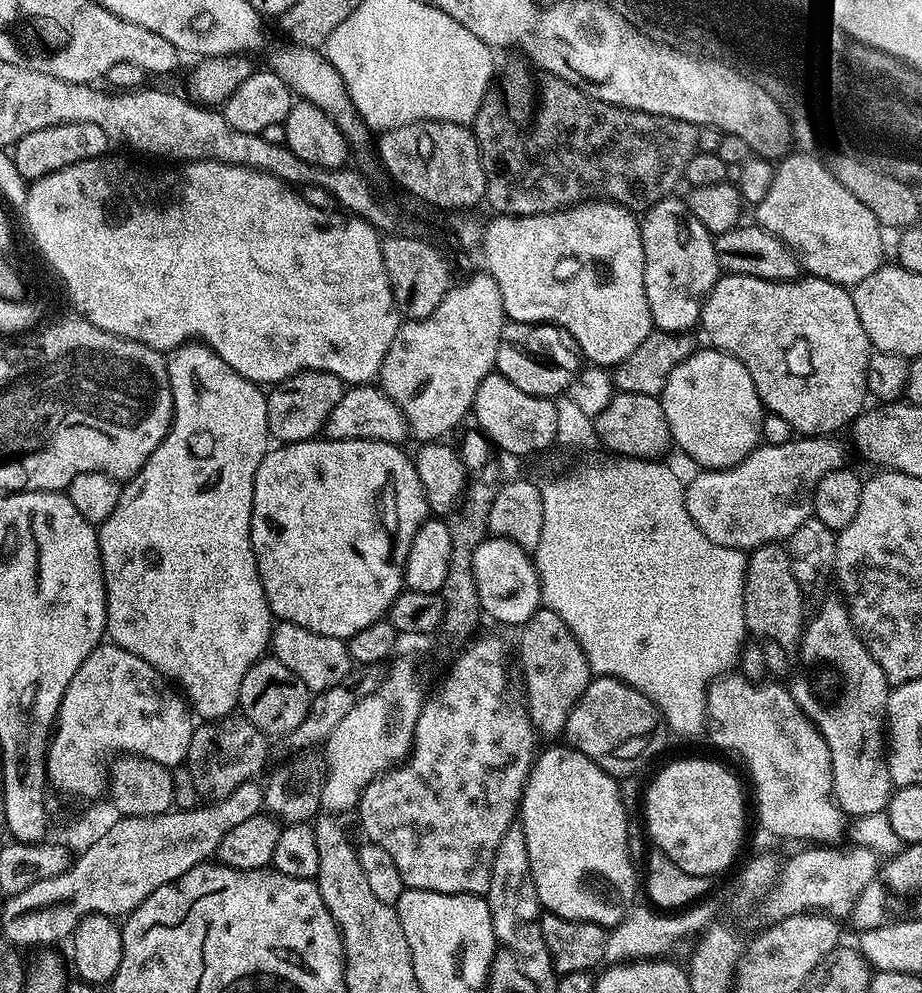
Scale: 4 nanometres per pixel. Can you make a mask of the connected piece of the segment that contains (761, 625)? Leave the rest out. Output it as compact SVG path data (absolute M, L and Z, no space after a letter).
M781 543L764 544L748 556L744 579L743 614L745 629L763 646L766 666L771 675L789 675L797 663L806 615L802 586L792 572L790 553Z

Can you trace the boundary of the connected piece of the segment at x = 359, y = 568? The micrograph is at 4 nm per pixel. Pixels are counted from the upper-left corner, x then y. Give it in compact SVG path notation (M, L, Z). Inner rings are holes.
M313 438L273 447L264 455L254 478L250 538L256 555L258 574L262 578L262 590L277 621L297 624L306 630L314 630L314 634L326 634L330 638L338 638L346 642L351 636L358 634L358 630L366 630L366 626L387 617L394 598L398 598L398 594L405 587L404 567L406 558L410 554L410 542L430 516L422 482L418 482L415 459L409 453L407 456L404 450L399 444L387 444L377 440Z

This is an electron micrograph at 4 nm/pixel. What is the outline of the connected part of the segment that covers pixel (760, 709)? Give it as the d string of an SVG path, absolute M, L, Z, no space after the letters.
M725 674L723 676L719 676L716 680L712 682L710 687L708 687L708 707L706 709L706 720L707 723L710 725L710 732L712 728L712 740L714 743L717 744L720 748L729 748L732 752L737 752L738 755L741 756L742 759L744 759L744 764L746 767L748 767L748 772L750 775L752 775L752 784L754 787L756 787L756 812L758 815L760 815L760 824L762 827L765 828L768 832L773 832L776 836L789 836L792 840L804 840L800 842L811 842L813 845L816 846L832 846L837 843L836 840L839 838L839 836L843 837L846 832L846 817L844 815L844 811L840 809L840 805L836 803L836 797L832 795L832 759L830 758L830 750L826 746L826 742L822 738L822 734L817 730L817 728L814 726L814 722L810 717L808 717L807 714L798 706L798 702L794 702L794 698L792 697L791 691L787 687L784 688L780 684L768 684L769 682L757 682L755 680L748 679L747 676L743 674Z

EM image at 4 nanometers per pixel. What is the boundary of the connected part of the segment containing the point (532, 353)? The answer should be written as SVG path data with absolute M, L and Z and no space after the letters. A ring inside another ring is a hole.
M505 323L496 355L495 371L526 394L559 397L567 393L582 368L582 357L570 333L554 324Z

